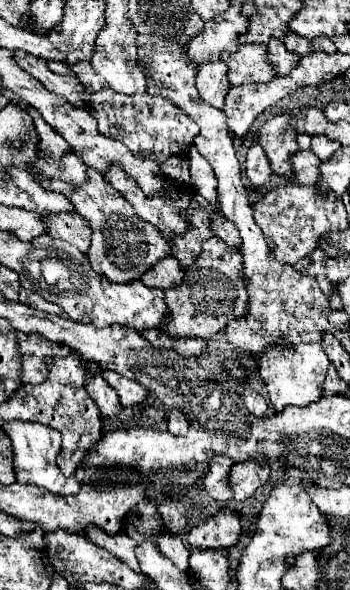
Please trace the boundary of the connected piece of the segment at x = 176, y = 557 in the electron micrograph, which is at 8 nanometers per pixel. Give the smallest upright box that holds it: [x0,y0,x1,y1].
[156,535,188,571]

